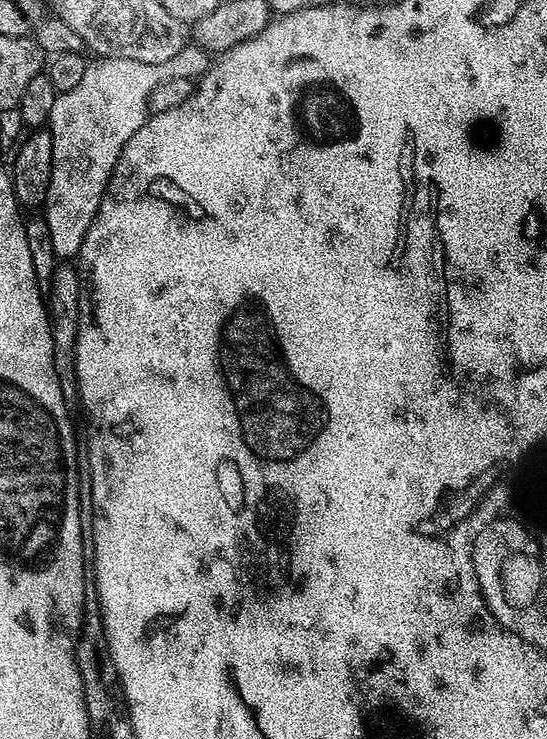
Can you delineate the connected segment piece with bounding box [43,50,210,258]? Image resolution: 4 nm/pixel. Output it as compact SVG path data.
M185 50L170 58L170 62L161 64L103 58L95 62L89 63L82 80L104 80L104 108L92 112L88 100L84 100L84 104L64 104L68 112L64 112L64 124L60 124L60 144L54 141L52 177L43 211L44 220L48 223L48 240L60 258L81 255L88 228L96 217L96 207L104 197L120 151L144 125L148 96L154 86L175 76L195 77L209 67L210 56L203 50Z

